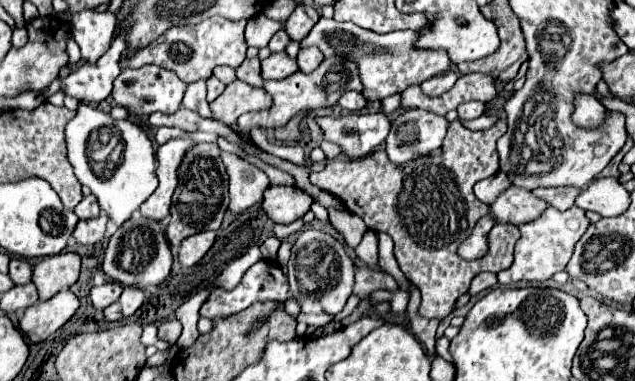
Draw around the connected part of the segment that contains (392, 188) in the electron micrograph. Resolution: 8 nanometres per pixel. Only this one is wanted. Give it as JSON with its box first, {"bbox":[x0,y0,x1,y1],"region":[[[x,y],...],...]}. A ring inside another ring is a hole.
{"bbox":[310,119,520,321],"region":[[[498,119],[490,129],[484,129],[484,131],[470,131],[470,129],[462,127],[460,121],[454,121],[454,123],[450,123],[450,131],[452,131],[452,155],[446,155],[442,149],[442,153],[438,157],[418,157],[418,159],[412,159],[410,163],[394,165],[394,163],[390,163],[384,149],[376,149],[362,159],[346,159],[346,157],[332,159],[326,163],[326,169],[322,173],[314,173],[314,171],[310,173],[312,184],[332,193],[334,197],[338,197],[346,205],[348,211],[352,211],[354,215],[364,219],[368,229],[386,231],[394,239],[394,257],[396,257],[402,273],[412,283],[416,283],[418,289],[422,291],[420,315],[426,319],[438,319],[438,321],[442,321],[444,317],[448,317],[454,311],[458,297],[468,291],[470,281],[478,273],[482,273],[482,271],[500,273],[500,271],[508,269],[514,261],[514,245],[520,239],[520,231],[516,227],[496,225],[488,235],[488,251],[484,257],[480,257],[476,261],[466,261],[456,253],[458,245],[472,233],[478,219],[484,217],[490,209],[488,205],[484,205],[482,201],[476,199],[472,187],[476,181],[486,179],[498,171],[496,141],[506,131],[506,119]]]}

